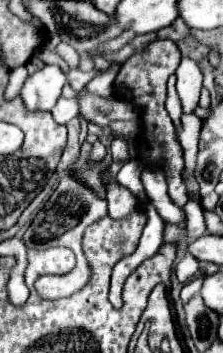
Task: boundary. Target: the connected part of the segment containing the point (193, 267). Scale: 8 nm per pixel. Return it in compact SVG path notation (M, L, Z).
M186 254L184 260L178 262L178 266L176 266L176 276L178 276L178 280L180 280L180 282L186 282L186 280L198 270L198 266L200 266L198 258L190 258L190 256Z

